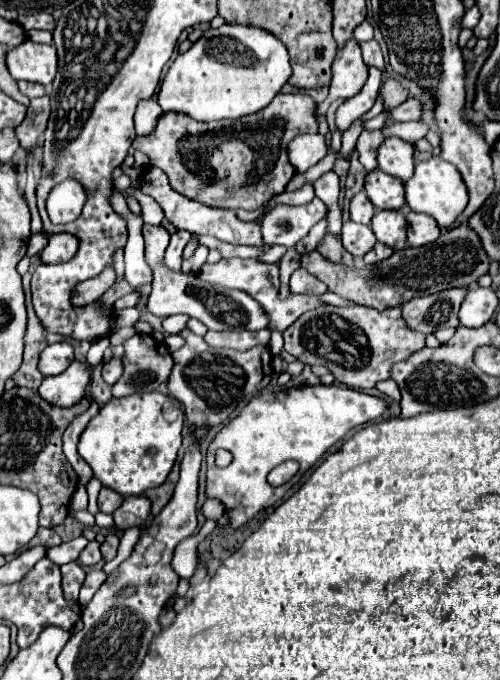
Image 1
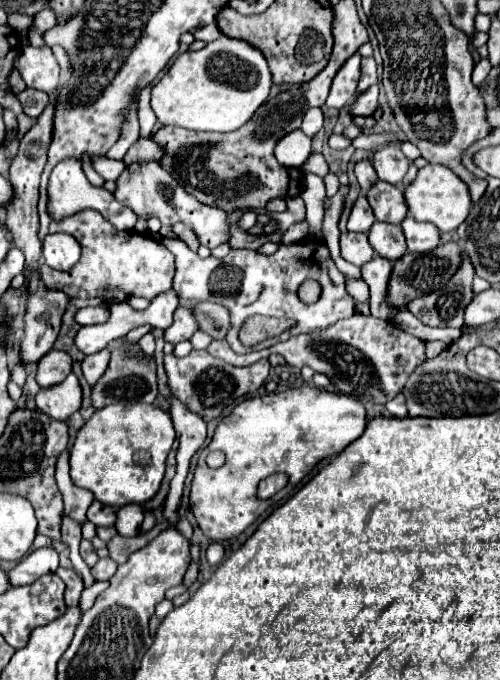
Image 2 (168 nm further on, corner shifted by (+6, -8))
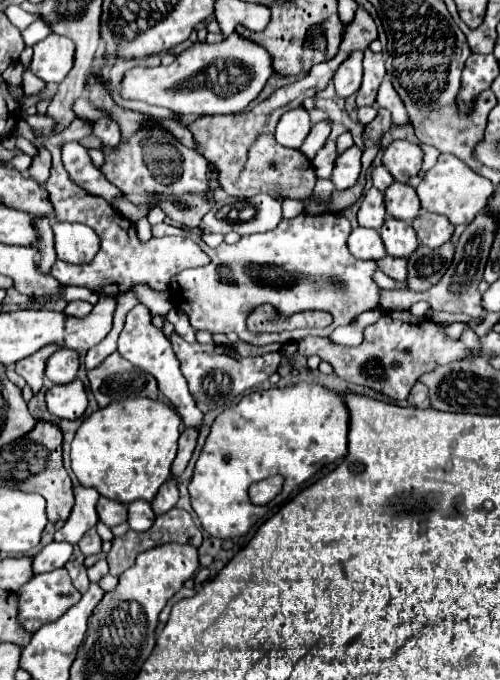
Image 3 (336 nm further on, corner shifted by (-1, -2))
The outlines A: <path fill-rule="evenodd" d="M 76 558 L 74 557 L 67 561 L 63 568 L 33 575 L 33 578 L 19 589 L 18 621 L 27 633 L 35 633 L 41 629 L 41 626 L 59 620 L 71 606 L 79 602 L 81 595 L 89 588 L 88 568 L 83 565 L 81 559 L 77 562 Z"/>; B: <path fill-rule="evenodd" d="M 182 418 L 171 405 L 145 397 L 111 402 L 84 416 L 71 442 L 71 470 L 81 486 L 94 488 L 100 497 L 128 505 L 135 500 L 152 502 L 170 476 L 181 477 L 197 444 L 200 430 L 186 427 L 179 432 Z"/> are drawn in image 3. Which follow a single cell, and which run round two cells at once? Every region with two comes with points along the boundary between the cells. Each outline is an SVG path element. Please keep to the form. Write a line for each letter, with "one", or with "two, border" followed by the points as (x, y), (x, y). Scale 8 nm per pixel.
A: two, border (64, 566), (72, 585), (81, 594)
B: two, border (180, 432), (177, 438), (177, 451), (171, 463), (172, 474)

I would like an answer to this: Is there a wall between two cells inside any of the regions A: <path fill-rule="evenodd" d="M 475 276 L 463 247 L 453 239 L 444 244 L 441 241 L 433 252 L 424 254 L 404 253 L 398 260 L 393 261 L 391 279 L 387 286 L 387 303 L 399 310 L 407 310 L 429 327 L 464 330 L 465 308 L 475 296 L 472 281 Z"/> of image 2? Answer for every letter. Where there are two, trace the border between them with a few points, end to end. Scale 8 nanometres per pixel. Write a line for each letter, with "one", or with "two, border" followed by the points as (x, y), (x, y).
A: two, border (463, 253), (459, 268), (438, 289), (416, 297), (406, 307)

